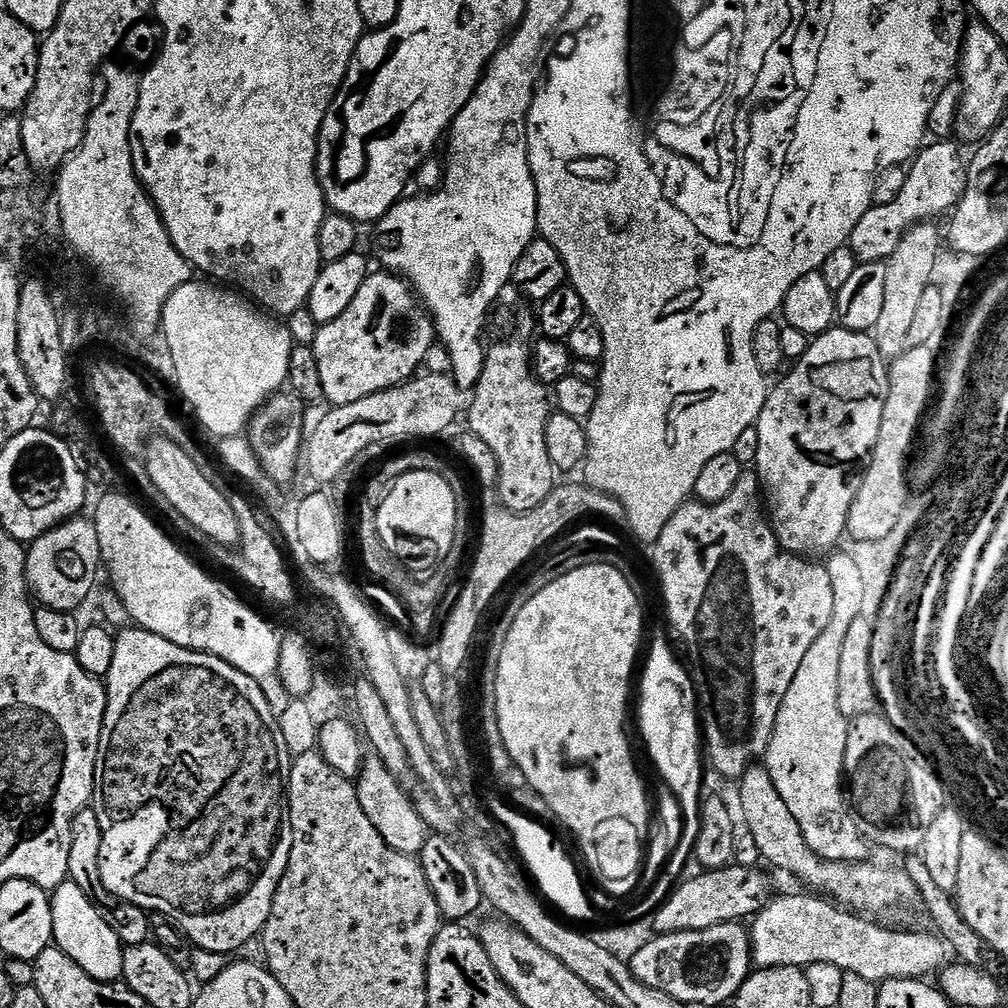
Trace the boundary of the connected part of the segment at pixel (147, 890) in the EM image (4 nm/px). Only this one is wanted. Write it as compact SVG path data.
M129 626L116 636L114 662L110 662L106 687L108 701L90 801L90 806L98 814L98 822L102 825L102 886L105 892L138 906L146 913L157 912L160 918L175 924L197 949L233 954L243 944L250 943L255 936L257 939L263 933L270 918L278 882L282 882L282 874L290 858L292 831L288 809L288 779L294 757L287 749L279 728L277 709L272 709L267 694L260 689L263 688L261 681L242 674L242 670L222 662L222 658L183 648L139 626Z

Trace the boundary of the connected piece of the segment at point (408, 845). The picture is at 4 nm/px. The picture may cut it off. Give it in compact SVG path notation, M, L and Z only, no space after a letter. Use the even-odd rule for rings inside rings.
M368 758L364 761L364 769L354 781L358 802L362 802L362 810L366 810L366 818L374 822L374 830L382 834L386 846L398 850L402 854L413 858L419 857L424 843L428 841L430 829L423 818L418 814L413 797L404 793L401 781L382 761L375 758Z

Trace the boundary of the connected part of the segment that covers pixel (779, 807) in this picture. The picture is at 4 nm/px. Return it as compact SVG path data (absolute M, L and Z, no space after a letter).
M767 767L747 768L740 776L739 783L747 835L752 835L752 844L766 863L797 876L802 883L812 887L809 889L813 893L823 894L837 905L868 918L884 918L880 916L896 912L899 908L908 908L919 901L918 890L903 867L883 868L873 862L827 860L814 854L802 834L802 826L798 826L798 818L794 818L794 814L790 814L790 806L782 802L782 794L778 794L778 786L774 786Z

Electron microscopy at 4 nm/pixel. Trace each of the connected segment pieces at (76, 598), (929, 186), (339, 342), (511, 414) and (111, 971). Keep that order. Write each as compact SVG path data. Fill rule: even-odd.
M91 519L66 520L50 529L42 538L31 541L26 552L25 576L31 595L45 608L76 612L84 604L84 599L96 584L96 575L101 575L100 543L98 530Z
M952 142L932 143L936 144L929 143L916 153L907 169L908 177L905 178L904 185L897 190L896 197L885 204L873 203L872 207L866 210L866 214L862 214L862 220L854 226L850 247L859 263L886 262L909 229L916 224L935 221L935 216L955 209L957 202L962 198L968 181L965 157L960 157L959 150L948 144Z
M387 270L379 271L373 271L366 278L366 282L362 282L362 290L358 290L358 295L354 298L354 302L350 302L350 306L346 306L346 310L341 316L334 318L334 322L319 325L316 340L310 345L318 358L318 371L322 378L324 400L329 405L350 406L350 402L359 402L362 398L370 398L370 394L378 394L382 390L395 388L397 384L404 384L408 380L413 379L421 371L426 354L430 354L433 344L437 343L436 325L432 323L432 317L429 316L427 308L424 307L423 303L418 302L408 281Z
M520 316L516 336L508 336L487 349L482 374L471 389L472 405L467 405L467 431L478 434L498 458L499 503L510 512L533 512L558 486L558 473L546 454L546 422L550 415L550 392L532 368L530 341L534 320Z
M65 880L58 885L50 896L52 913L54 914L54 934L52 935L55 947L61 948L67 956L74 958L90 978L101 980L107 984L119 981L124 974L125 945L120 943L118 934L102 918L102 914L82 894L82 886L73 880Z

